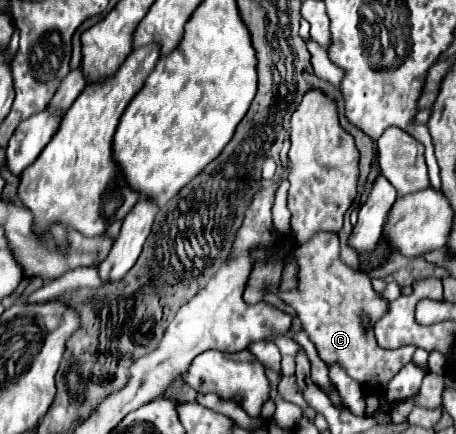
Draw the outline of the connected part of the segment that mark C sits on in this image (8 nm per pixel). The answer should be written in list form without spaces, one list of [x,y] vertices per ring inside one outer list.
[[[320,231],[312,235],[308,243],[294,247],[290,259],[294,259],[298,265],[298,287],[292,291],[282,291],[280,285],[268,285],[266,293],[276,293],[286,305],[294,307],[302,329],[316,345],[316,351],[322,361],[326,361],[328,365],[340,363],[346,373],[362,385],[368,385],[372,381],[372,393],[380,397],[382,387],[400,371],[400,367],[410,361],[416,349],[408,345],[396,351],[386,351],[378,347],[374,331],[366,331],[362,327],[362,313],[366,313],[372,323],[376,323],[388,309],[388,303],[378,293],[374,293],[368,275],[354,271],[340,261],[340,245],[336,233]]]

